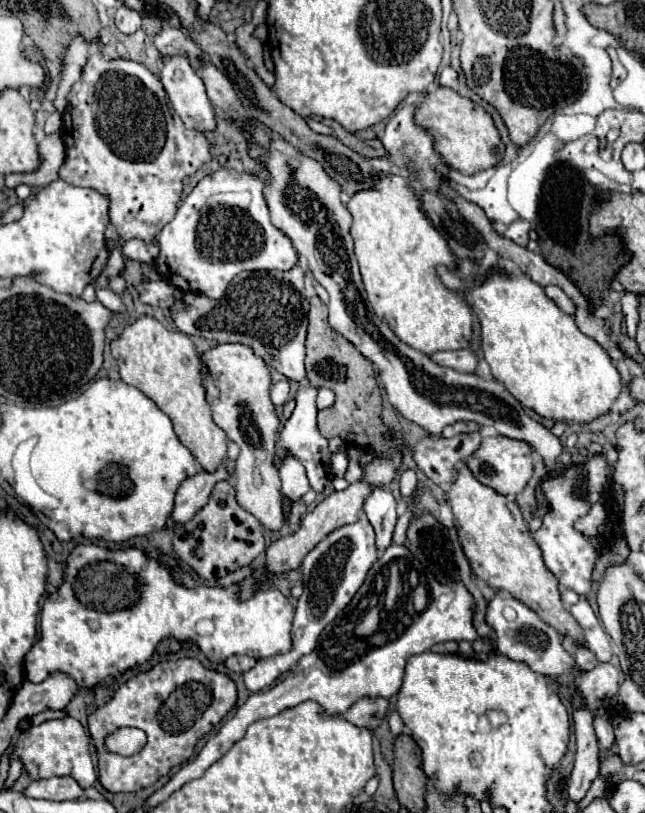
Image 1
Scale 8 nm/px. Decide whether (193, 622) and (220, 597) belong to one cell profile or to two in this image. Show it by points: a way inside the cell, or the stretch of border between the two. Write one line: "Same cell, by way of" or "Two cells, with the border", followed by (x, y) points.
Same cell, by way of (194, 618), (217, 609), (227, 603)

